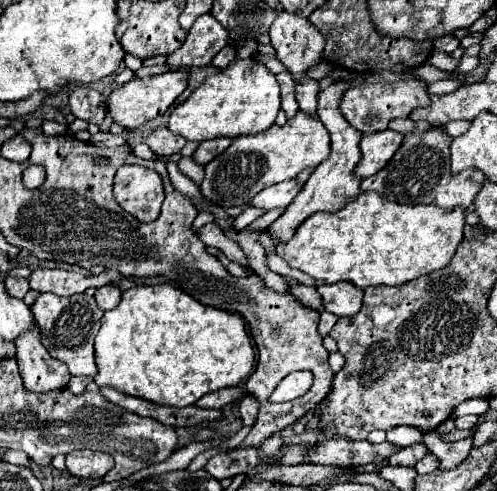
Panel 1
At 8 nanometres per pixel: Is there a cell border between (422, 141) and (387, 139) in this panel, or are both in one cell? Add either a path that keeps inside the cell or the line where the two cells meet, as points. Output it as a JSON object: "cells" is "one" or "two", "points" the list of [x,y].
{"cells":"two","points":[[363,179],[373,176],[376,172],[382,171],[382,168],[385,168],[385,165],[389,163],[392,156],[399,150],[403,142],[403,135]]}

